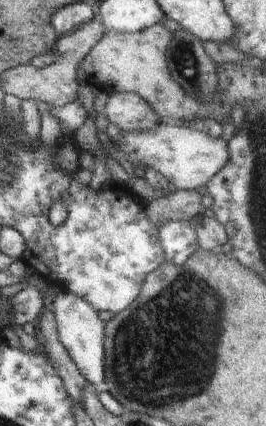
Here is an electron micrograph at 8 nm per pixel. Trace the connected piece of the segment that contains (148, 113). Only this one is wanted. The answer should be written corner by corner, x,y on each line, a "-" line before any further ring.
125,91
115,92
103,111
121,132
143,132
157,126
159,120
141,96

